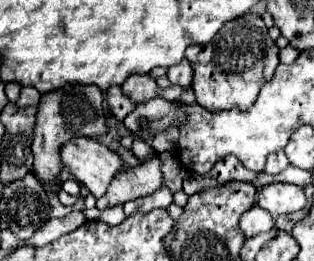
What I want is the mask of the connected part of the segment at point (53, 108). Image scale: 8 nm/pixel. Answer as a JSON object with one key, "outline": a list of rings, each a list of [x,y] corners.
{"outline":[[[72,85],[72,89],[64,89],[64,93],[52,93],[52,97],[42,97],[34,143],[32,143],[32,153],[34,153],[32,175],[38,179],[44,191],[58,193],[58,187],[62,183],[60,179],[62,145],[66,145],[74,137],[98,137],[104,133],[106,133],[104,97],[100,89],[94,89],[94,85]]]}

